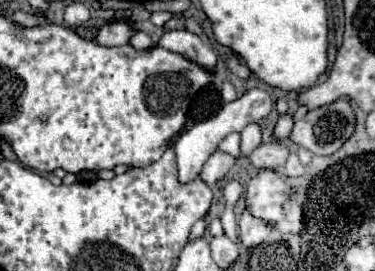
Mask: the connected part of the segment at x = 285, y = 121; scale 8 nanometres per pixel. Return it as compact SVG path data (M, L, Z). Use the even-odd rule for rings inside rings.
M280 116L278 118L278 124L276 124L276 130L274 130L274 136L280 140L280 138L288 138L290 132L292 132L292 126L294 126L294 120L292 116Z

